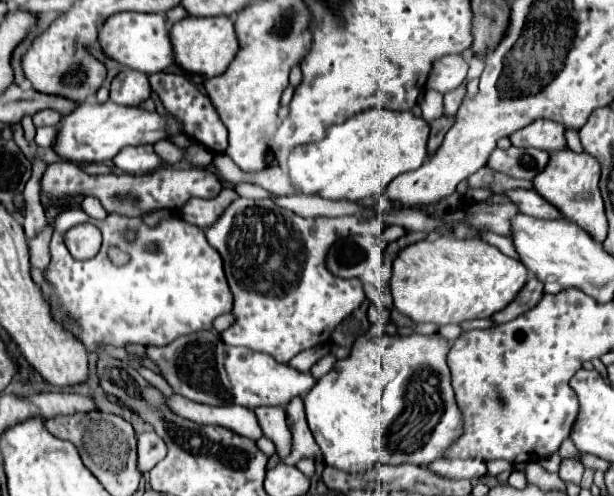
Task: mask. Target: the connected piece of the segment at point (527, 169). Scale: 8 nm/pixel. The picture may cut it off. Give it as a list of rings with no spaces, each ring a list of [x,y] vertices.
[[[510,146],[508,150],[496,148],[490,154],[488,168],[494,172],[502,172],[510,178],[524,178],[532,180],[538,172],[544,170],[548,164],[548,152],[538,150],[538,148],[516,148]]]

